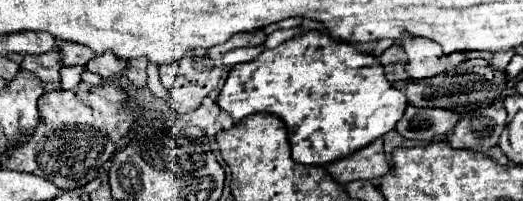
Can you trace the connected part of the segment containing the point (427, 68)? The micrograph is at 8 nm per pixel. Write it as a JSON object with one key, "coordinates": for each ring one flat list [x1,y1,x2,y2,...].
{"coordinates":[[404,36,404,40,398,40,402,50,406,52,408,60,406,60,406,72,410,78,420,80,420,78,428,78,428,76,436,76,440,72,446,72,450,68,454,68,456,64,460,64,464,58,464,52,452,52,448,56,440,54,440,56,432,56,430,52,430,42,420,38,420,40,412,40,412,36]]}

